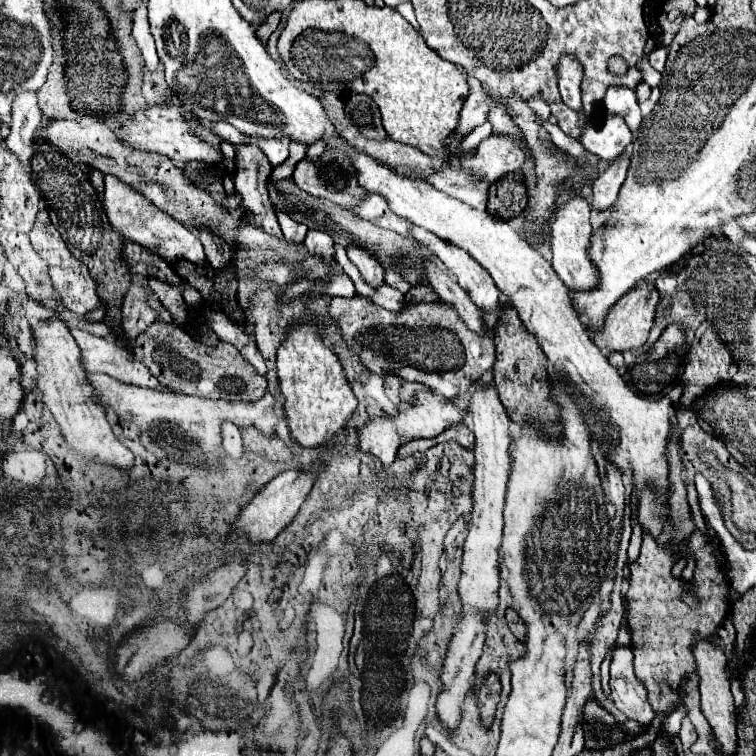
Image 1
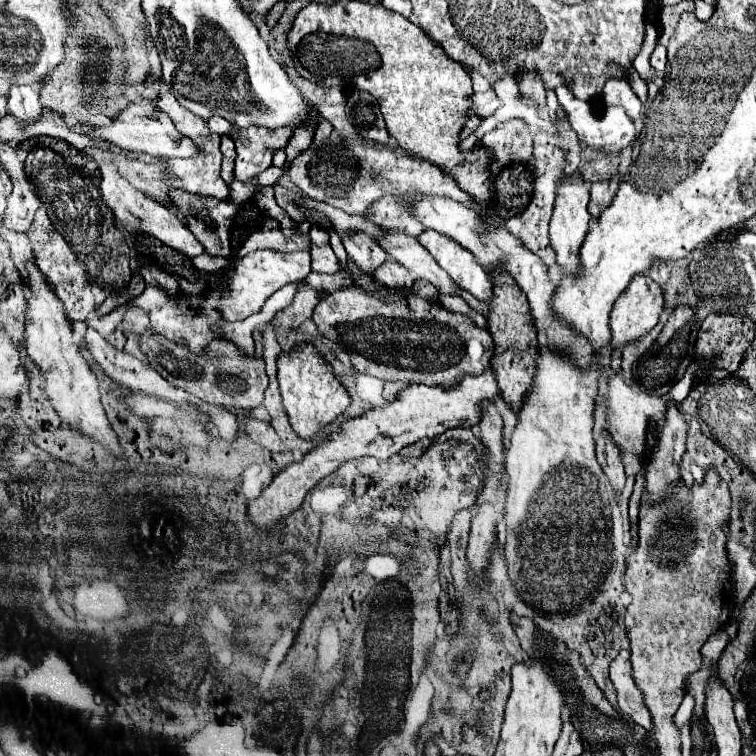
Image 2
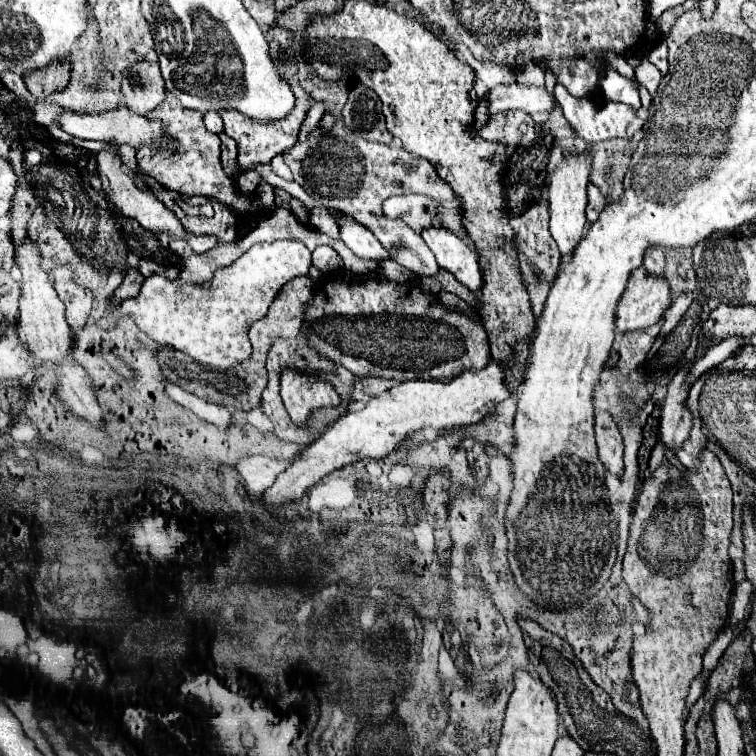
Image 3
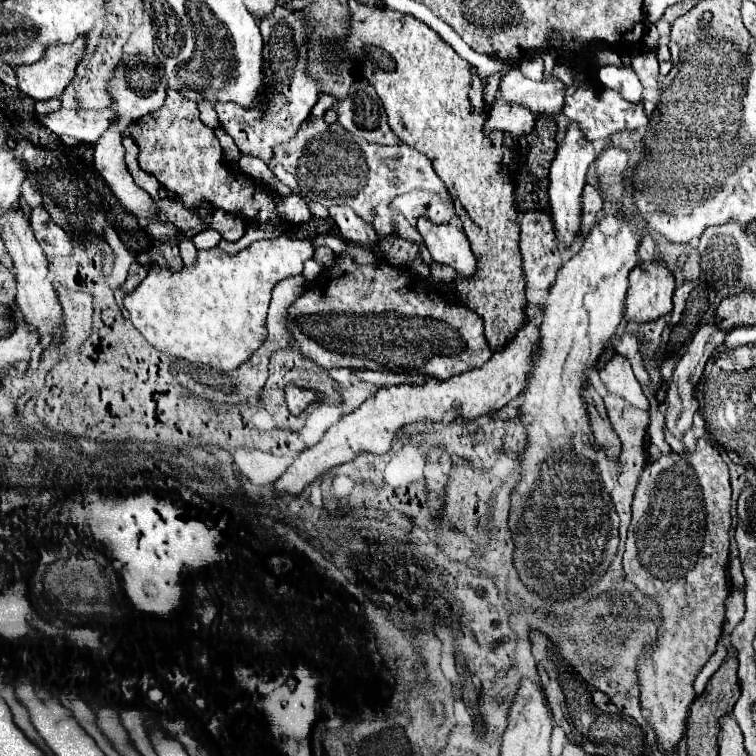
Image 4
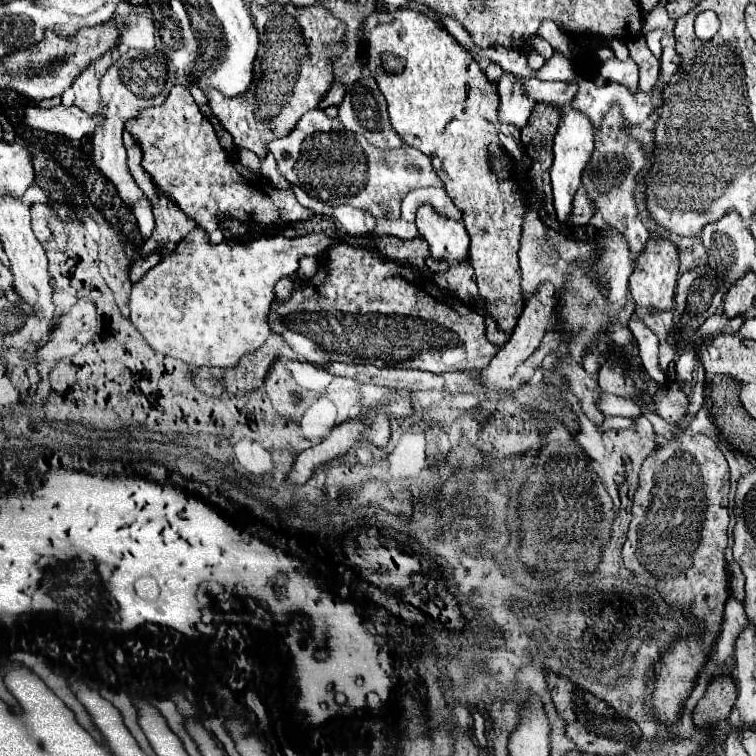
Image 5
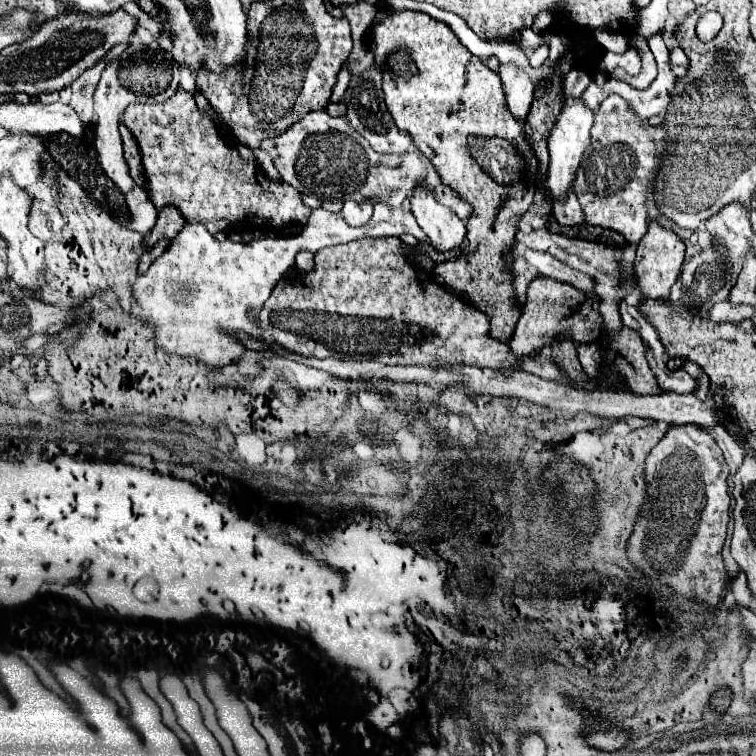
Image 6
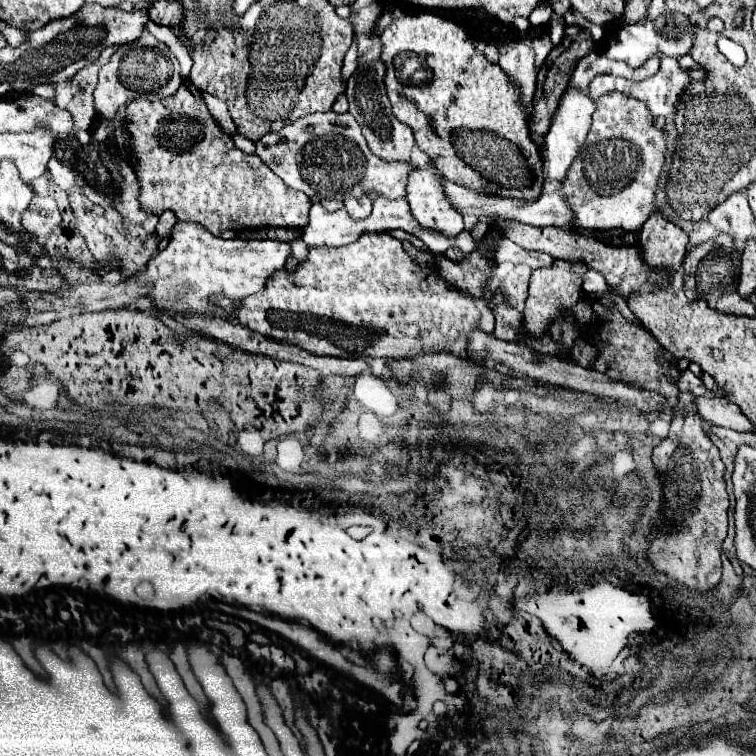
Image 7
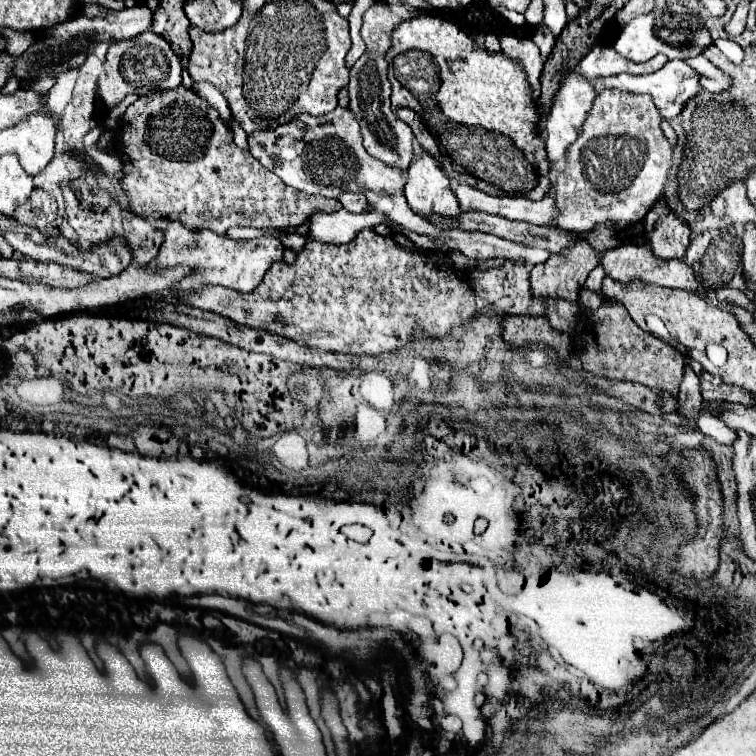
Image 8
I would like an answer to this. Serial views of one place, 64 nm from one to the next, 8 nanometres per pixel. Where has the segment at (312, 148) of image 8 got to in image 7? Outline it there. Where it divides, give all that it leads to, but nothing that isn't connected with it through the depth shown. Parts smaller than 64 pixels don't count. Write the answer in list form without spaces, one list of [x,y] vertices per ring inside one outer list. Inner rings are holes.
[[[314,112],[304,118],[298,118],[296,122],[288,124],[280,132],[270,132],[264,134],[256,142],[256,154],[262,158],[262,162],[278,174],[286,186],[304,192],[306,196],[316,196],[316,198],[334,198],[334,200],[346,200],[348,196],[360,198],[364,194],[378,194],[388,200],[400,200],[404,198],[406,184],[408,184],[408,172],[412,168],[418,168],[412,162],[386,162],[380,160],[376,154],[370,152],[360,126],[352,118],[352,114],[334,114],[334,112]]]

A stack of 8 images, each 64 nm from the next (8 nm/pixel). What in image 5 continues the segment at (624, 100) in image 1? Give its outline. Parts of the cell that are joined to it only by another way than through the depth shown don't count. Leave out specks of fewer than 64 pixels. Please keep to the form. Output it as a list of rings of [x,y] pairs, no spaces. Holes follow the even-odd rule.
[[[632,58],[620,62],[620,60],[606,60],[600,68],[600,76],[606,82],[618,82],[624,84],[630,92],[638,92],[638,66]]]

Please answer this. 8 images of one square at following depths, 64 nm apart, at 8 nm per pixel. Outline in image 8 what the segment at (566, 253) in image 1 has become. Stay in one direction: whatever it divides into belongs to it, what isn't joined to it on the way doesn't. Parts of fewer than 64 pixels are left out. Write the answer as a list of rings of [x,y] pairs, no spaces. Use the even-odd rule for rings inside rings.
[[[568,72],[562,78],[560,90],[554,96],[554,104],[552,104],[552,110],[546,120],[546,154],[548,154],[548,160],[552,166],[566,160],[566,152],[574,144],[576,136],[580,134],[580,128],[584,126],[584,120],[588,118],[588,112],[592,110],[594,98],[596,98],[594,84],[590,80],[584,80],[576,72]]]

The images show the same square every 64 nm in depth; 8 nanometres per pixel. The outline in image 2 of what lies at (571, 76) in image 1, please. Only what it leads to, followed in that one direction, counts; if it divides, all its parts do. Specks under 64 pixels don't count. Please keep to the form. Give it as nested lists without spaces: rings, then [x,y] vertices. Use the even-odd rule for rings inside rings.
[[[562,84],[562,86],[556,88],[556,96],[558,96],[560,106],[566,108],[568,122],[572,124],[572,128],[578,134],[578,138],[580,138],[582,144],[586,144],[586,146],[590,146],[594,150],[600,150],[604,154],[618,154],[618,152],[622,152],[624,148],[628,148],[632,144],[636,130],[634,130],[632,120],[624,114],[622,106],[616,106],[616,108],[614,106],[607,107],[604,115],[598,118],[598,116],[592,114],[590,104],[582,102],[582,100],[576,100],[576,96],[572,96],[572,90],[566,84]]]

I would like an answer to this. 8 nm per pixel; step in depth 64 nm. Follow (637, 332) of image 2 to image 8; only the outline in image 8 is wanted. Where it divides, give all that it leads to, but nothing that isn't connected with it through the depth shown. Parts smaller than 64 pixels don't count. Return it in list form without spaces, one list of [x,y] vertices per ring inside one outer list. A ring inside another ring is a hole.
[[[658,202],[644,218],[646,238],[652,254],[660,260],[682,258],[690,244],[690,228],[676,218],[664,202]]]

